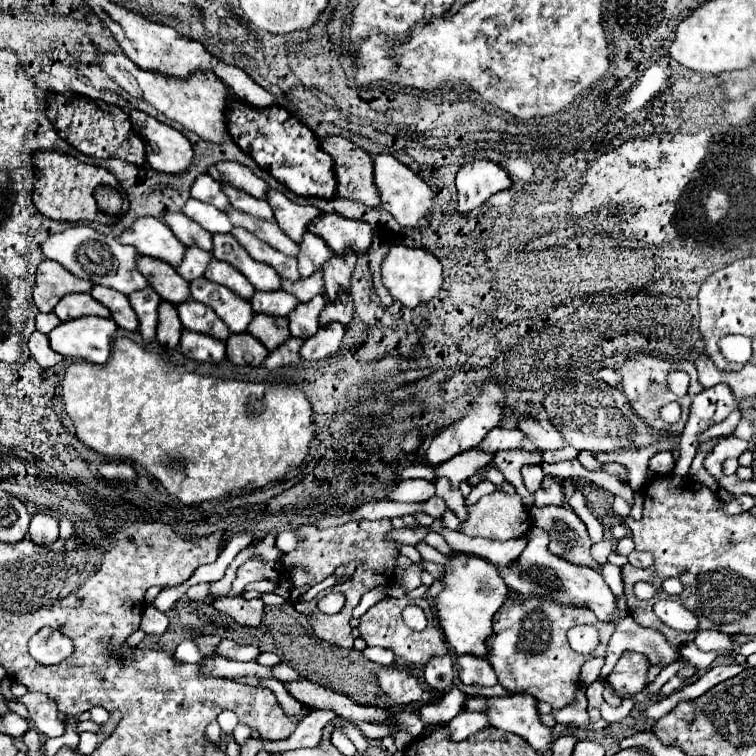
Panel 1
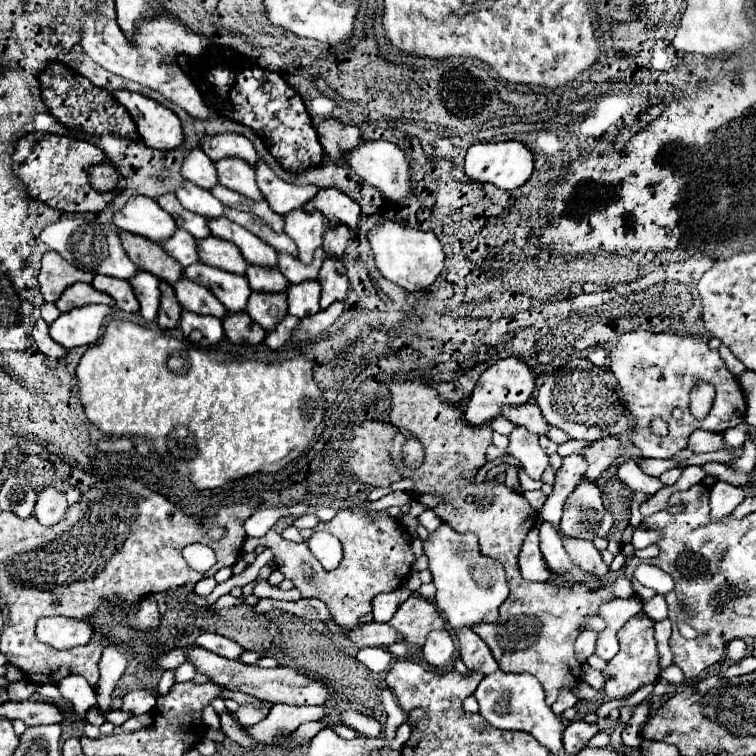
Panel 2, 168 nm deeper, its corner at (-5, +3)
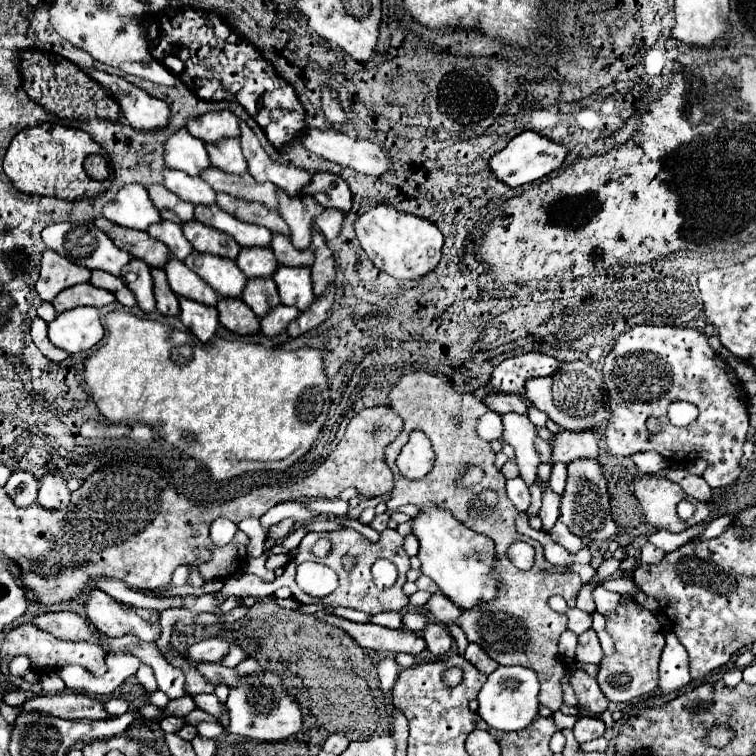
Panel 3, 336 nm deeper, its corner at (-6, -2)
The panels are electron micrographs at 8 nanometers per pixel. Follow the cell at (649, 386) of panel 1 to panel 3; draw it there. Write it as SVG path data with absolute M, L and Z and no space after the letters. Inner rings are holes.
M638 325L628 333L620 335L614 349L604 359L604 383L608 389L610 421L604 431L606 445L612 455L628 457L638 451L658 451L668 461L692 461L704 459L708 463L708 472L702 477L710 487L726 487L734 483L742 471L742 443L748 433L748 395L736 377L734 369L708 345L708 337L698 329L684 327L652 327ZM672 401L690 401L700 409L696 421L686 427L670 425L666 409ZM656 417L660 421L658 433L648 433L646 421Z

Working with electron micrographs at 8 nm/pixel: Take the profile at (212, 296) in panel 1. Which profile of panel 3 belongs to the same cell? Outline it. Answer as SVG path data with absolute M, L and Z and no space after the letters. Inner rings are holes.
M192 251L184 263L198 273L220 297L242 297L246 275L238 269L236 263L230 263L230 259L218 259L216 255L198 255L198 251Z

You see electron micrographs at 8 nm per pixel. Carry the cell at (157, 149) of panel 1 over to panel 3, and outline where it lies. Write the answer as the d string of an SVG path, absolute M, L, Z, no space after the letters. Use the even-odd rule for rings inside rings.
M88 69L88 75L98 81L104 91L108 91L116 103L120 105L122 115L126 117L126 121L142 131L152 131L152 129L160 129L168 123L168 107L164 101L150 97L146 91L142 91L140 87L128 83L124 77L118 75L110 75L106 71L98 71L98 69Z

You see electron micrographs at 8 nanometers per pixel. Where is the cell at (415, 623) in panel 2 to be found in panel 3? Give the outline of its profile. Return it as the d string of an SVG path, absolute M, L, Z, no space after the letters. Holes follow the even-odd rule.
M406 613L404 615L404 627L410 629L410 631L416 631L420 633L428 623L428 617L424 613Z

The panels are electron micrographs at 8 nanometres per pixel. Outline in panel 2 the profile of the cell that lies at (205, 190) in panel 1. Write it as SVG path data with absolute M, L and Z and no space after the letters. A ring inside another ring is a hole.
M201 148L191 150L185 156L181 172L187 180L191 180L195 186L201 186L203 190L211 190L217 184L215 164L205 156L205 152Z

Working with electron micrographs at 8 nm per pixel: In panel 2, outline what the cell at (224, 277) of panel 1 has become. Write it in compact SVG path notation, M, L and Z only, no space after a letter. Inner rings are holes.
M209 236L201 242L197 242L197 252L199 252L199 260L203 264L221 268L231 274L245 276L245 270L247 270L245 258L241 258L241 252L237 250L237 246L233 246L233 242L225 242L221 238Z

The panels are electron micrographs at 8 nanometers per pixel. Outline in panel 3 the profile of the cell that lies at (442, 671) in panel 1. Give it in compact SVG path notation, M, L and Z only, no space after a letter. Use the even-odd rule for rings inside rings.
M430 623L430 627L422 631L422 637L434 655L444 655L452 645L452 635L446 631L442 623Z

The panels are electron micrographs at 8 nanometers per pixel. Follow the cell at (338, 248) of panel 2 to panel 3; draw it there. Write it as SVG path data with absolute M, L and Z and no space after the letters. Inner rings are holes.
M322 211L318 217L316 217L316 227L322 231L322 235L330 241L330 239L336 239L338 233L340 233L340 227L342 227L342 219L344 219L344 213L342 211Z

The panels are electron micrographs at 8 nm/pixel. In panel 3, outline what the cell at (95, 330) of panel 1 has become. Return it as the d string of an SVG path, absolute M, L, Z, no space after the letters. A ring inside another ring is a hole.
M76 307L58 313L56 319L48 323L48 337L68 353L88 351L104 337L100 311L94 307Z

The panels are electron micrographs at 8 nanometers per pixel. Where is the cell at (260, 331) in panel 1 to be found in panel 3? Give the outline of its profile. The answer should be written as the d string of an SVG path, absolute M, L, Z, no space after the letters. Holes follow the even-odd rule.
M248 279L246 291L242 291L242 301L258 317L262 317L280 303L280 297L278 297L278 289L272 279Z

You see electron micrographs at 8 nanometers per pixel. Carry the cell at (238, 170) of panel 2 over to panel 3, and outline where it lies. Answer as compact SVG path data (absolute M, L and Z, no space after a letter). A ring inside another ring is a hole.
M222 139L220 143L206 143L206 151L210 163L226 173L244 175L248 171L238 139Z

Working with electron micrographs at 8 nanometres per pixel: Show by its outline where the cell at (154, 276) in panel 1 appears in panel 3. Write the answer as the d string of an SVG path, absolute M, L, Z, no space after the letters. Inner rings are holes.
M104 217L94 219L94 225L98 229L102 229L120 249L128 251L132 257L146 261L150 267L164 267L164 263L170 257L168 247L162 241L152 239L146 231L134 231L134 229L118 227Z

